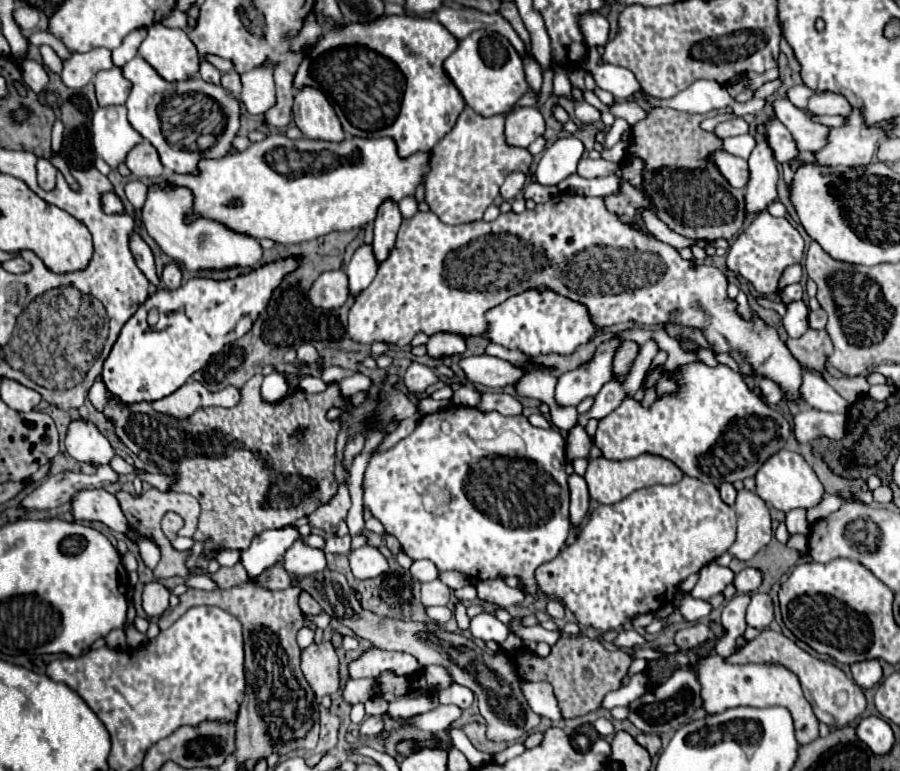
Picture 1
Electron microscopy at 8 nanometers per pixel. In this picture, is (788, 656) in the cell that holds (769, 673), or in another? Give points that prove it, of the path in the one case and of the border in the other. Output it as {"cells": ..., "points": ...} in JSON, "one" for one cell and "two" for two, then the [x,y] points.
{"cells":"two","points":[[727,658],[730,663],[735,664],[775,663],[790,669],[792,673],[799,677],[804,697],[812,706],[812,711],[819,722]]}

